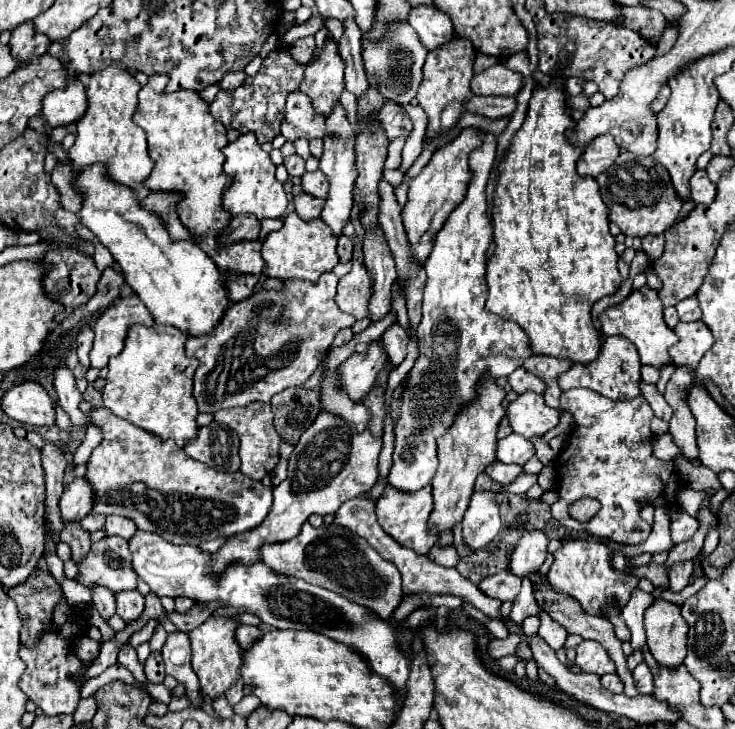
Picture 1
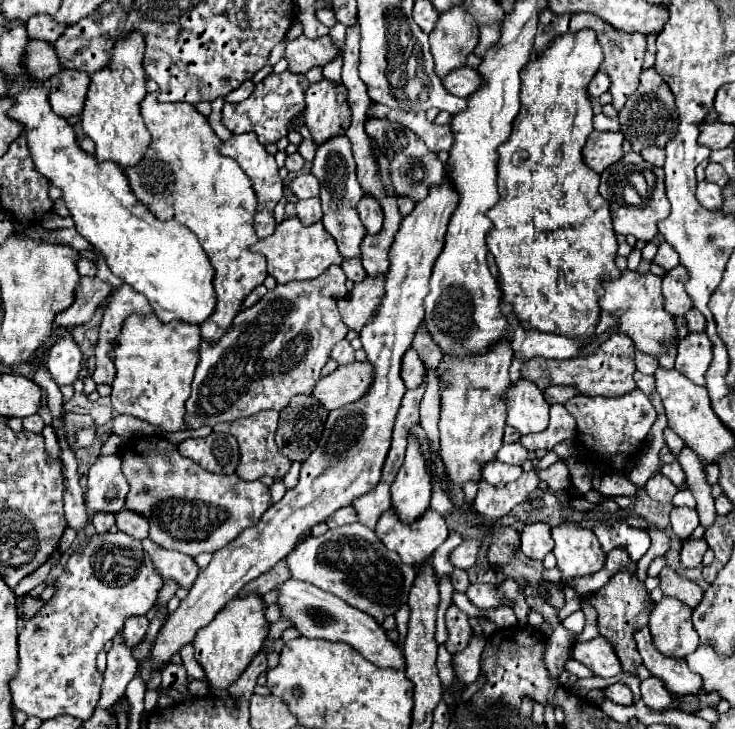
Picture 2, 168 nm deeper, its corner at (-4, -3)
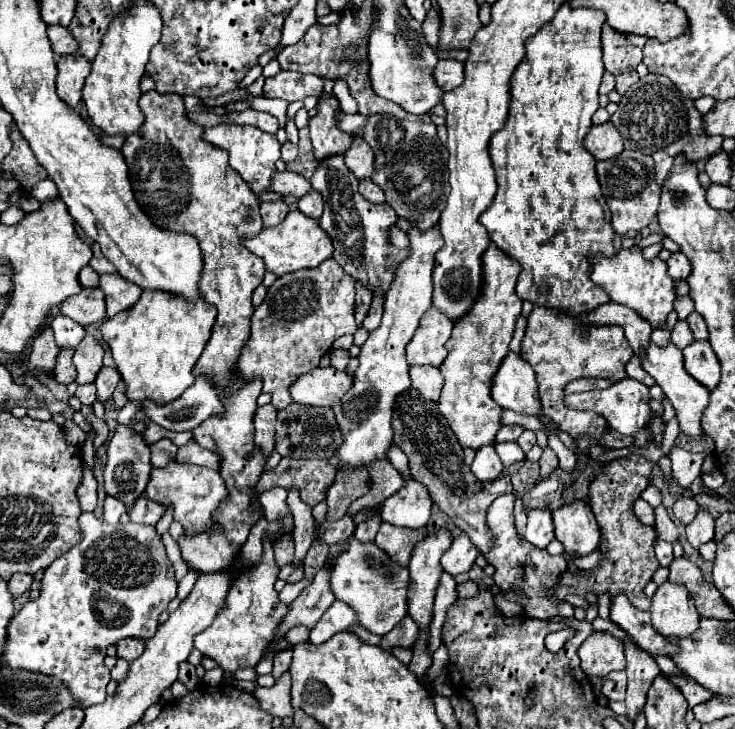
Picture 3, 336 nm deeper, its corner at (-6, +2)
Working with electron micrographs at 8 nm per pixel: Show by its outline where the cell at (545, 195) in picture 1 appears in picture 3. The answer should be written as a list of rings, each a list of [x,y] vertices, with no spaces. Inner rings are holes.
[[[564,2],[556,16],[526,42],[526,56],[512,74],[508,122],[490,140],[490,158],[496,170],[498,192],[492,206],[480,216],[490,240],[522,266],[516,284],[518,298],[530,300],[536,306],[552,306],[568,316],[592,312],[608,302],[606,292],[590,280],[590,272],[596,254],[604,254],[606,258],[616,254],[612,248],[614,228],[596,176],[596,160],[584,148],[584,136],[598,110],[598,86],[604,74],[600,44],[604,20],[606,16],[601,10],[570,8]]]

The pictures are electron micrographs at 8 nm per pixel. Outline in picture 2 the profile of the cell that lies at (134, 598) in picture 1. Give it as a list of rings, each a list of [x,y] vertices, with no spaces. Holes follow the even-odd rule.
[[[130,617],[122,629],[122,643],[126,647],[136,647],[138,643],[144,641],[146,631],[148,631],[148,619],[146,617]]]

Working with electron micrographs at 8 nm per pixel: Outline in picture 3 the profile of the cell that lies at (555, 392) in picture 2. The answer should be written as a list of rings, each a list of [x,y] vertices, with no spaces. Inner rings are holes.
[[[580,378],[580,380],[572,380],[570,384],[566,384],[564,394],[586,392],[586,390],[594,390],[594,388],[608,388],[610,384],[612,384],[612,380],[600,380],[600,378]]]

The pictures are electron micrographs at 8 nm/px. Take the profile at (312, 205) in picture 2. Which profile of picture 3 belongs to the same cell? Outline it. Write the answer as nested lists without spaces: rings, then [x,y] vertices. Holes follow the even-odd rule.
[[[310,190],[306,196],[298,200],[298,210],[310,218],[322,216],[322,196],[316,190]]]

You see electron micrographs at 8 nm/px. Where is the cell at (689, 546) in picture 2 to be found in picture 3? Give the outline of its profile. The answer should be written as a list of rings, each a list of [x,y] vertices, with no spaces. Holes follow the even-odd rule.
[[[700,508],[694,522],[686,526],[686,536],[694,548],[700,548],[702,544],[710,542],[714,538],[714,518]]]

